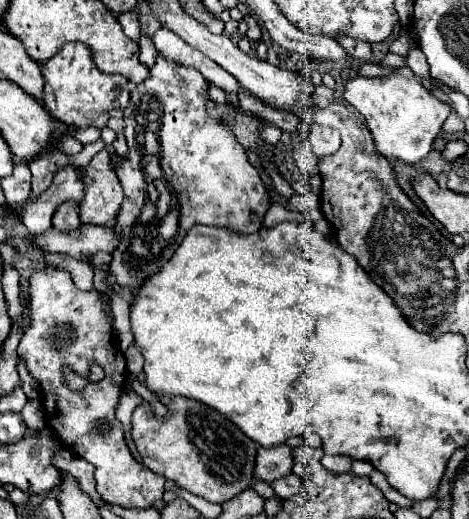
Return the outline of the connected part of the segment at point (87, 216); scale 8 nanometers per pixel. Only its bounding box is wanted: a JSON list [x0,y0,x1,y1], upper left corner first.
[81,152,123,224]

